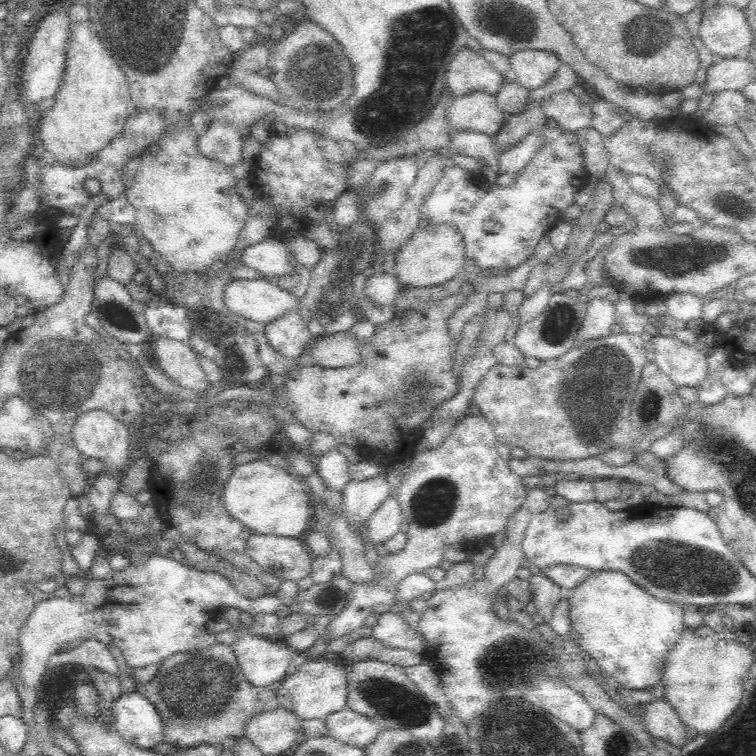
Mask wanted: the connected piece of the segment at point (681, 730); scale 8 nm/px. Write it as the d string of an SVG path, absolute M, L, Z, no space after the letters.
M663 698L648 704L642 718L648 733L654 739L664 740L673 746L682 746L691 735L674 707Z

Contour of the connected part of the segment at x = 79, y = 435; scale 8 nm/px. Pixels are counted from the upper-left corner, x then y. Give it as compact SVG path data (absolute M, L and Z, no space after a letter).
M92 409L78 416L72 425L71 440L73 446L84 458L97 458L104 464L104 469L109 471L124 470L129 454L129 433L132 427L117 419L112 413L102 409Z

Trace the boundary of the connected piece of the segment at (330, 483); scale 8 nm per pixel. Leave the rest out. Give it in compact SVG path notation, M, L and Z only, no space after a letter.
M336 447L317 458L316 472L328 488L328 491L340 491L351 479L349 466L352 463Z

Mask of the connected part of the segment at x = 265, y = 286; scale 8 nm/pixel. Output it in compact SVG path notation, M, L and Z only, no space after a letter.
M236 279L223 290L224 306L246 324L266 324L299 306L300 299L266 279Z

